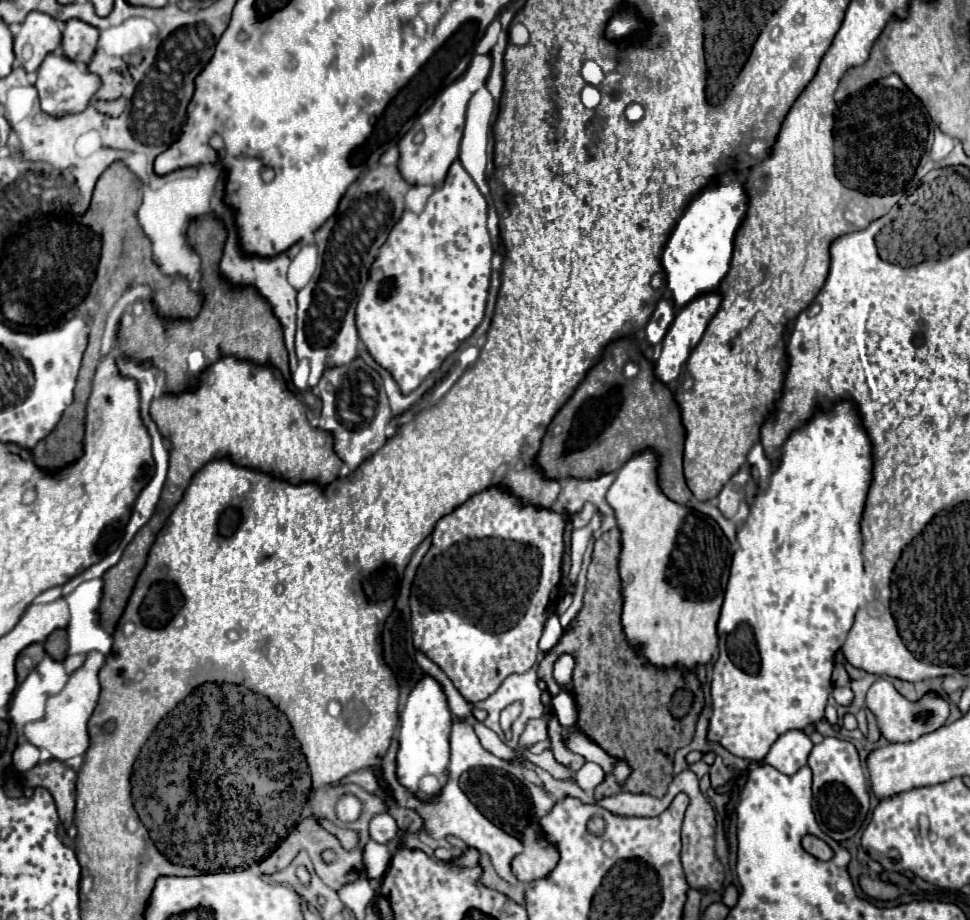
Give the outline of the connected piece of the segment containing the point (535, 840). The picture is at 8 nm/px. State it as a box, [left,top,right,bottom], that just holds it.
[512,819,558,883]

